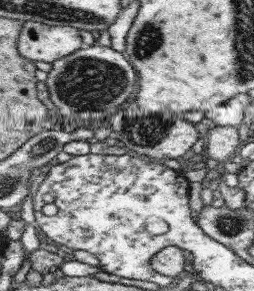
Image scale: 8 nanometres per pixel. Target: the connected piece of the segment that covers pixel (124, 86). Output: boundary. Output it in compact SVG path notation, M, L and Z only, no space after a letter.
M96 46L78 49L50 63L44 84L52 104L61 114L63 124L84 124L93 120L108 120L124 107L135 89L136 74L121 52L111 47Z

